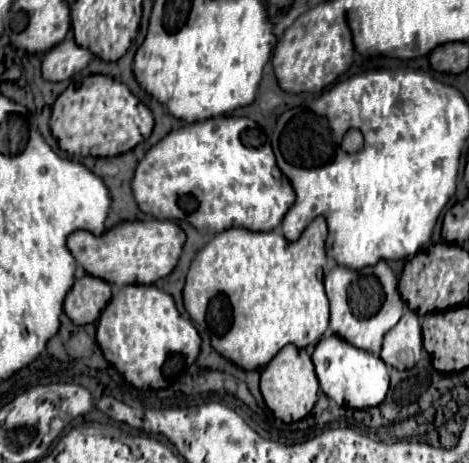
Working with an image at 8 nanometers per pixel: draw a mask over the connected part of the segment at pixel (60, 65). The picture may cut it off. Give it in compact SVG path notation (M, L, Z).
M72 36L62 40L62 44L54 46L42 60L42 78L48 82L68 80L72 74L84 70L92 54L86 48L80 48Z

